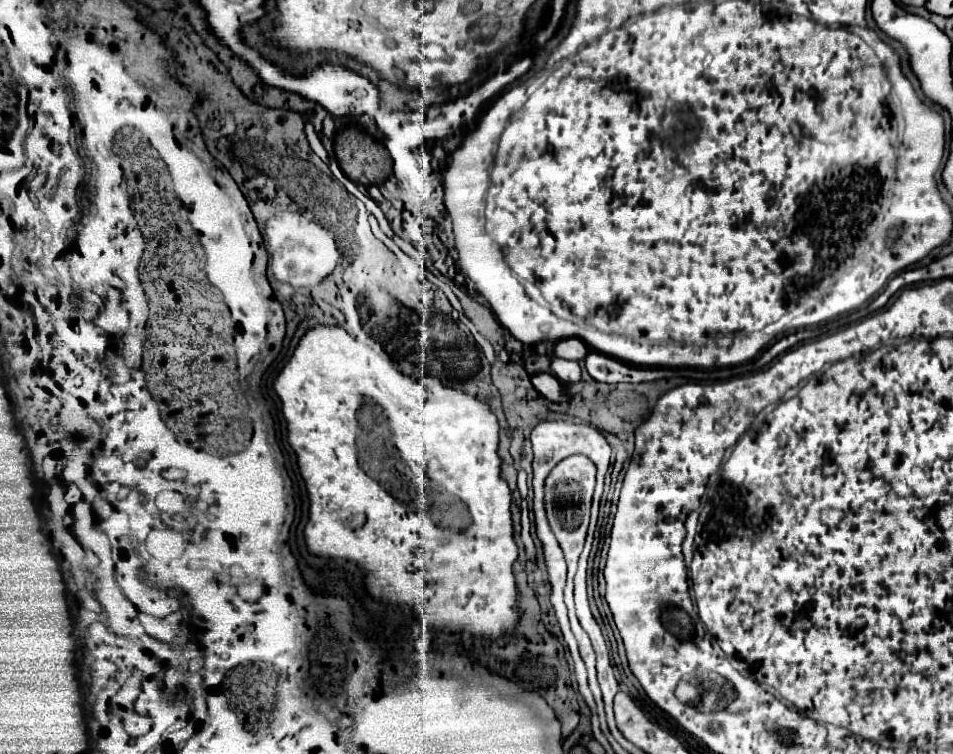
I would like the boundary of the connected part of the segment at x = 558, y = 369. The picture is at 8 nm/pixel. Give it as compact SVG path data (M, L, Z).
M553 357L551 361L551 371L557 379L561 379L567 385L573 385L581 379L581 367L577 361L565 361L559 357Z

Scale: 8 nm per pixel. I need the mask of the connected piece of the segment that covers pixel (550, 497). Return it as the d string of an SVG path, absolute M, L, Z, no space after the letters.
M571 455L567 459L563 459L547 477L545 481L545 511L547 511L547 519L549 525L565 553L565 561L569 567L567 573L567 587L565 587L565 605L569 609L569 621L571 621L571 629L575 633L575 639L579 641L579 651L581 657L587 665L589 671L589 681L595 681L595 651L591 647L591 641L587 637L587 633L581 629L577 615L575 615L575 605L573 605L573 575L577 571L577 559L583 551L583 543L585 543L585 533L587 533L587 525L589 525L589 507L591 507L591 497L593 497L593 489L595 489L595 465L589 461L589 457L585 455Z

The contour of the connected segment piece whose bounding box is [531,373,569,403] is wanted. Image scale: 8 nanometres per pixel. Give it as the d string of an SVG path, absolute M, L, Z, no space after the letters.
M537 373L531 377L531 383L533 387L549 401L555 401L555 403L563 403L567 401L569 397L563 397L561 395L561 383L551 375L551 373Z

